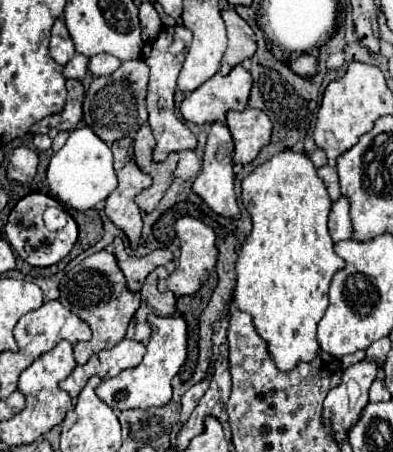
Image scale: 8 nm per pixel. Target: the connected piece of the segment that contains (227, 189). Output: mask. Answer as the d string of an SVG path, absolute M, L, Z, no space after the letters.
M213 123L211 131L207 135L207 147L205 147L205 155L203 155L201 173L195 177L191 189L217 215L239 219L241 213L239 213L239 205L237 205L237 197L235 197L235 189L233 189L233 161L231 161L231 157L233 157L233 139L231 139L229 129L223 123Z

